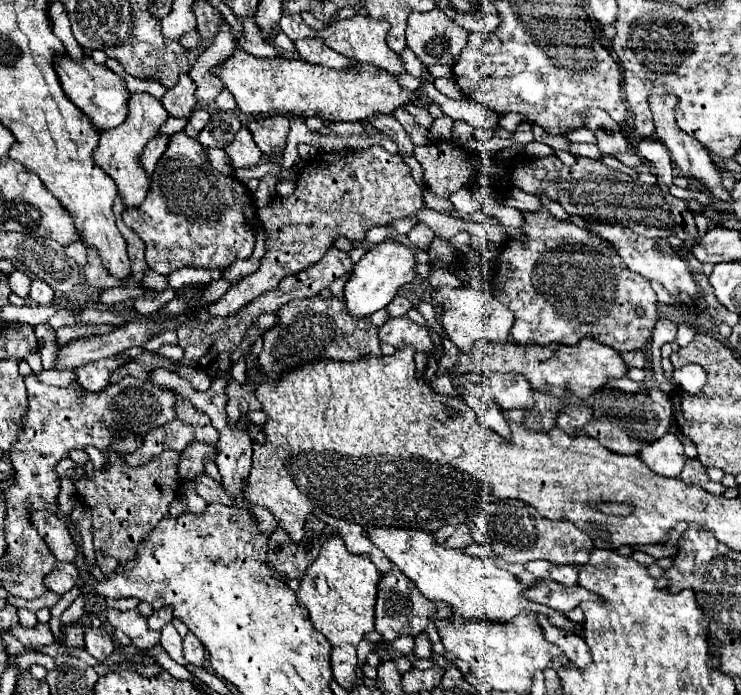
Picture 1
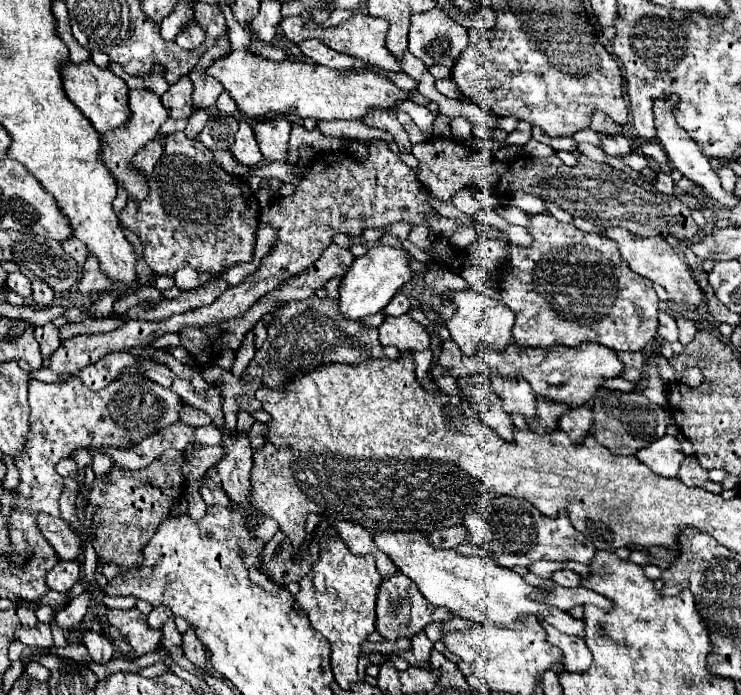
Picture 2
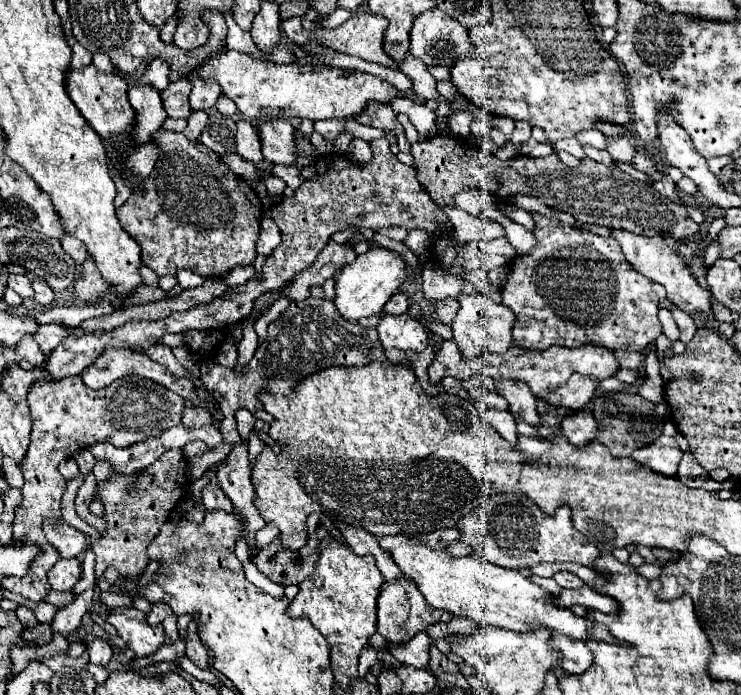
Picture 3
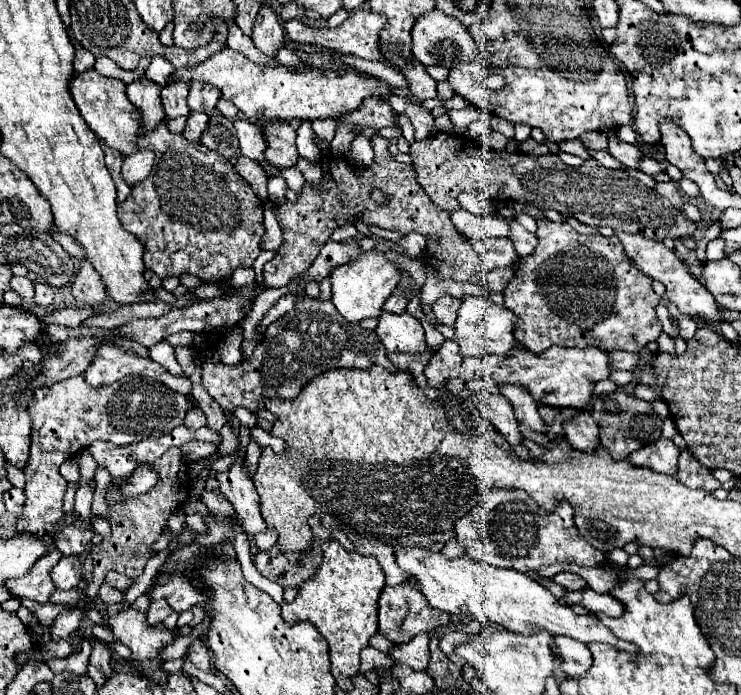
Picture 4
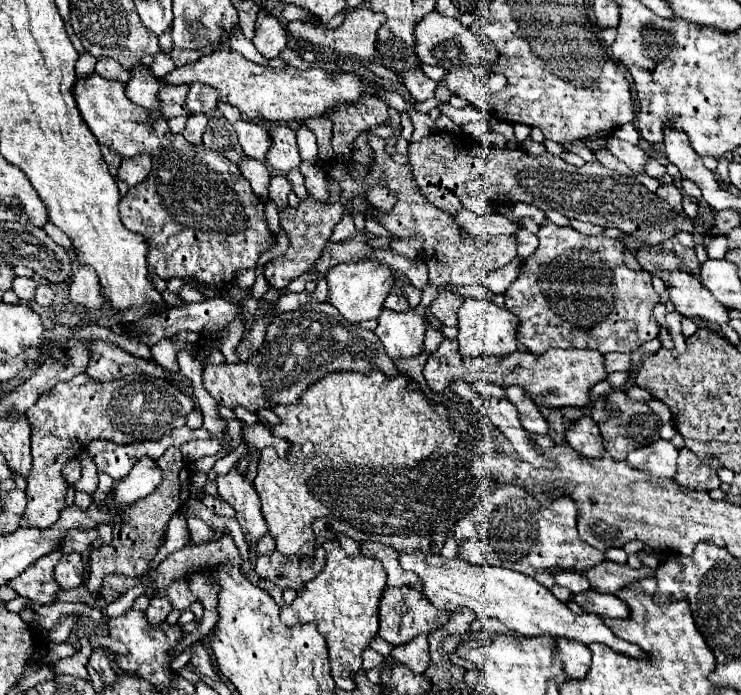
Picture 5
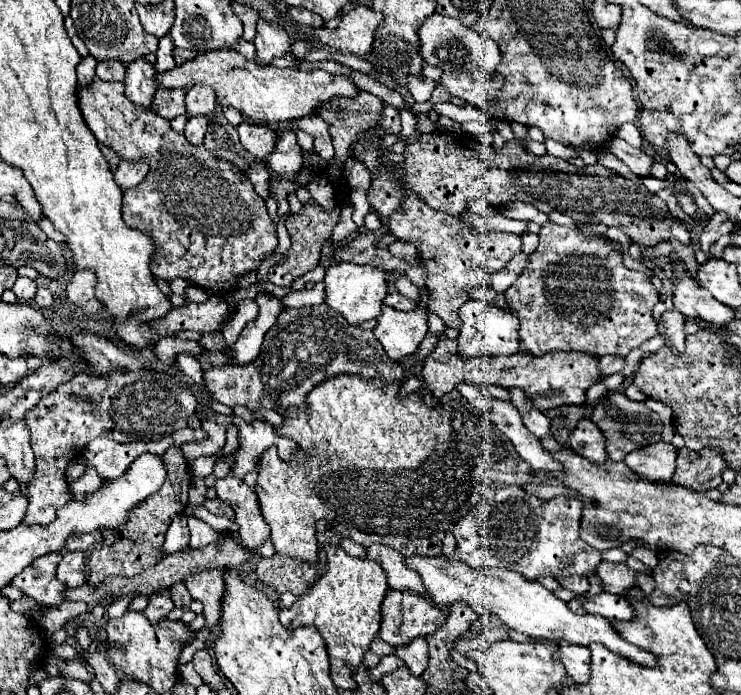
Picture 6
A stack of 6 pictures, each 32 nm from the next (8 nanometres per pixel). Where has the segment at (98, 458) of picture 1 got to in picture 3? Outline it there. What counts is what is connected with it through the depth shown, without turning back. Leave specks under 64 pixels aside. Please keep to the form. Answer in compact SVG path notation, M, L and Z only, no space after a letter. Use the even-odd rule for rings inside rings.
M97 460L96 466L93 468L93 474L98 482L106 481L112 474L110 464L105 460Z

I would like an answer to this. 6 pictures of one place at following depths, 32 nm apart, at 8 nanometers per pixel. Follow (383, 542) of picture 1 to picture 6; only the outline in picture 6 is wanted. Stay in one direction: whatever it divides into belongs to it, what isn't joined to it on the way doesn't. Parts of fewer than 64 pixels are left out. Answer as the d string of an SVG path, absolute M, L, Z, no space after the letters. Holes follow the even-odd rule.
M444 556L426 558L406 558L404 560L410 568L414 568L420 576L424 586L428 588L430 596L436 600L438 606L450 606L454 602L468 602L480 616L496 614L508 628L522 632L532 638L540 640L566 640L570 644L588 646L592 642L604 644L610 652L628 658L642 666L656 666L656 656L626 642L614 626L604 620L602 616L592 614L574 614L566 602L562 602L554 592L546 590L540 582L524 580L518 572L500 570L500 568L468 568L460 562L448 562Z

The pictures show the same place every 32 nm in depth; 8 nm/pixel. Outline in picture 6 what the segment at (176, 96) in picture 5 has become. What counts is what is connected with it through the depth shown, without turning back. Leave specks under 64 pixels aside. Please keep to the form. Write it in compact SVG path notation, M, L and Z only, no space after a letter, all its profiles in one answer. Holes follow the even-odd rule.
M174 88L174 90L156 90L154 94L154 100L152 100L152 106L150 110L172 120L180 114L186 114L186 108L184 108L184 94L186 94L186 88Z

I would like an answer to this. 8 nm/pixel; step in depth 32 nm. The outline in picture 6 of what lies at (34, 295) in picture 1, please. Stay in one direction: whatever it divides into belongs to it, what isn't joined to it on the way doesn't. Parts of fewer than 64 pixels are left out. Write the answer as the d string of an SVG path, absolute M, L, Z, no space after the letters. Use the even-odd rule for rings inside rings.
M40 286L38 292L36 292L36 296L34 296L34 302L36 302L40 308L48 308L48 306L52 306L54 298L52 298L52 294L50 294L50 290L48 290L46 286Z

